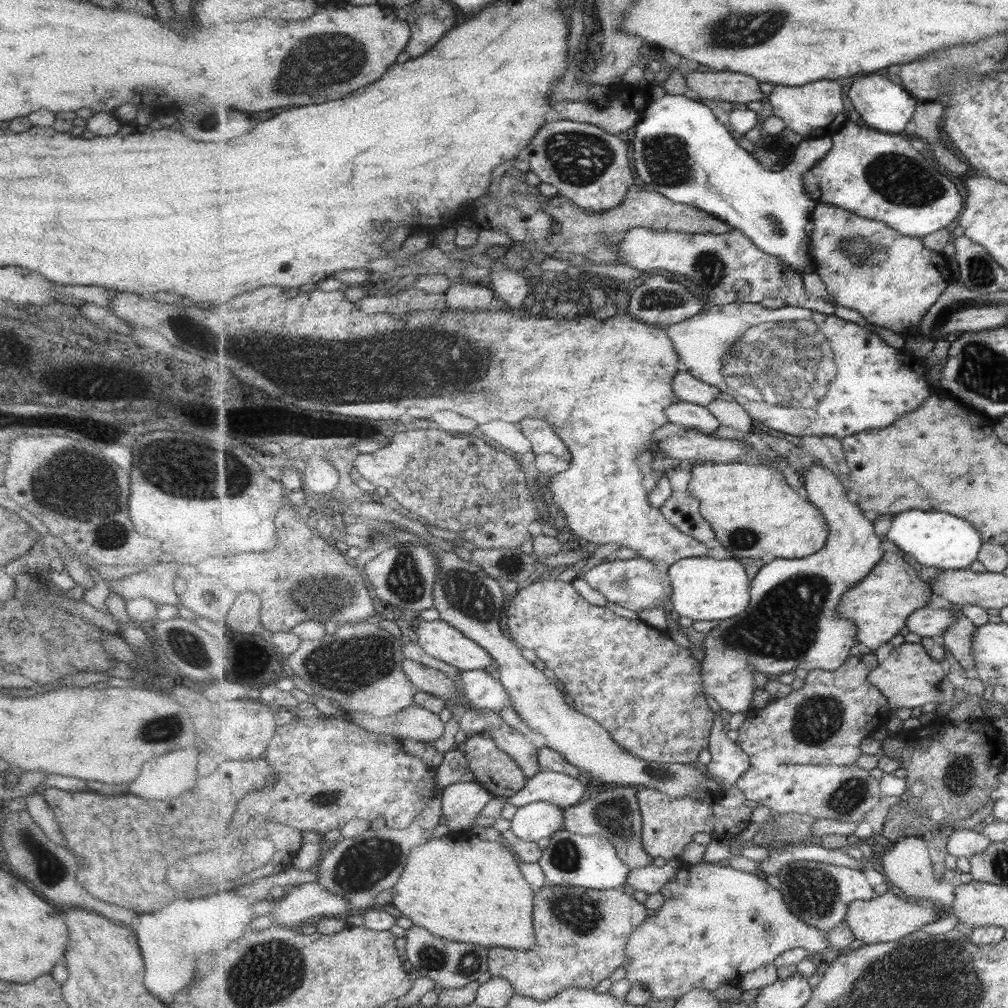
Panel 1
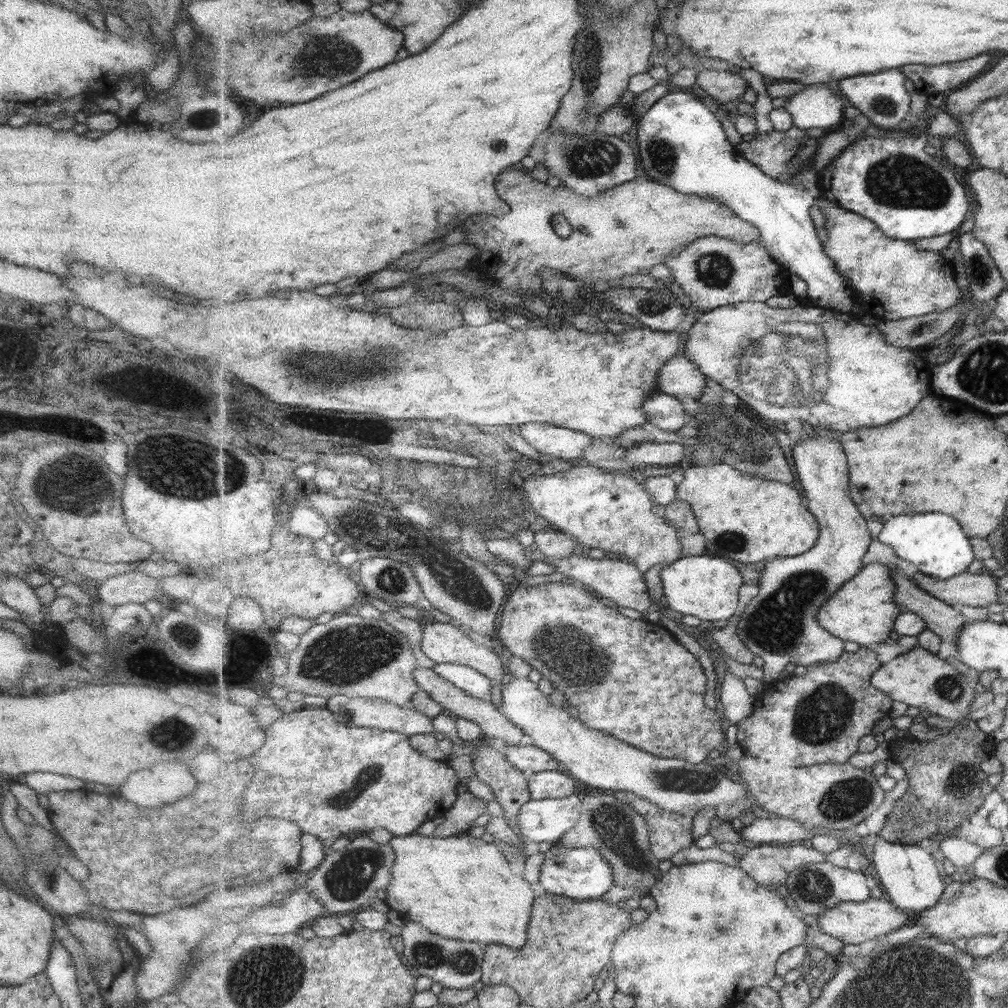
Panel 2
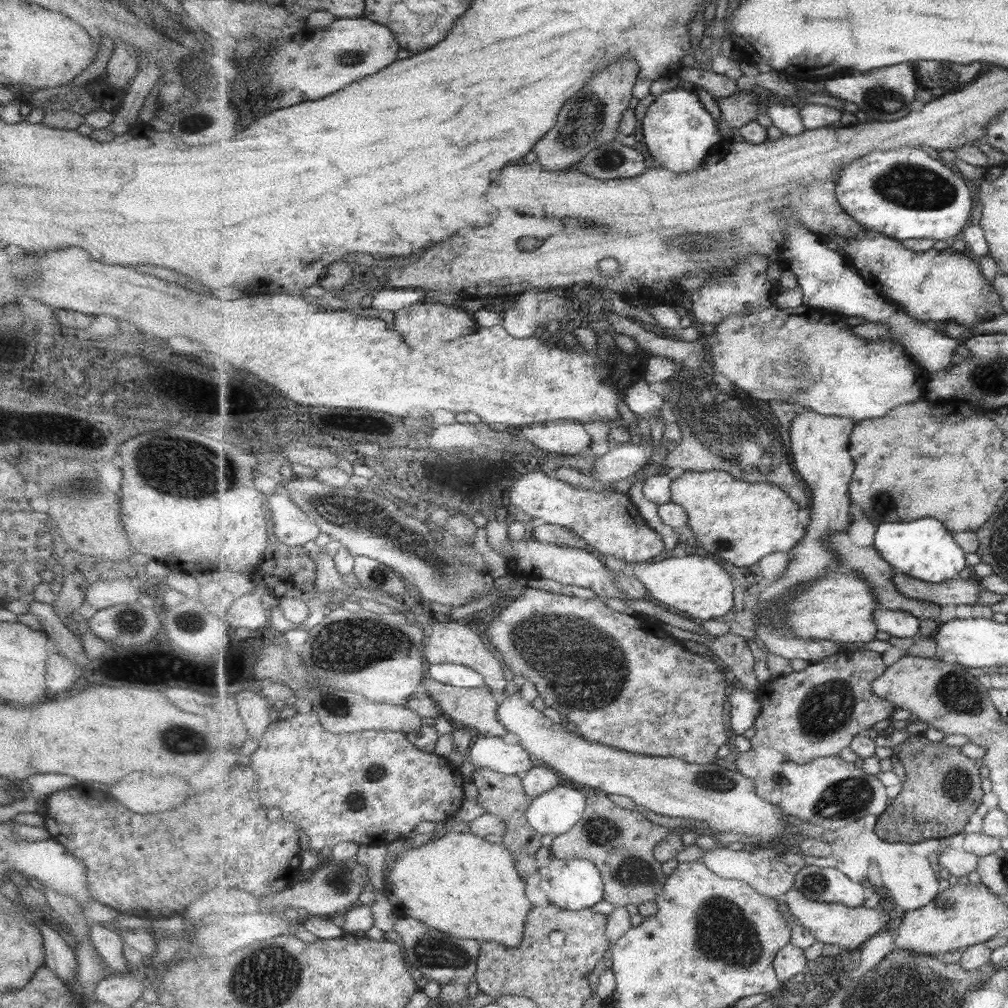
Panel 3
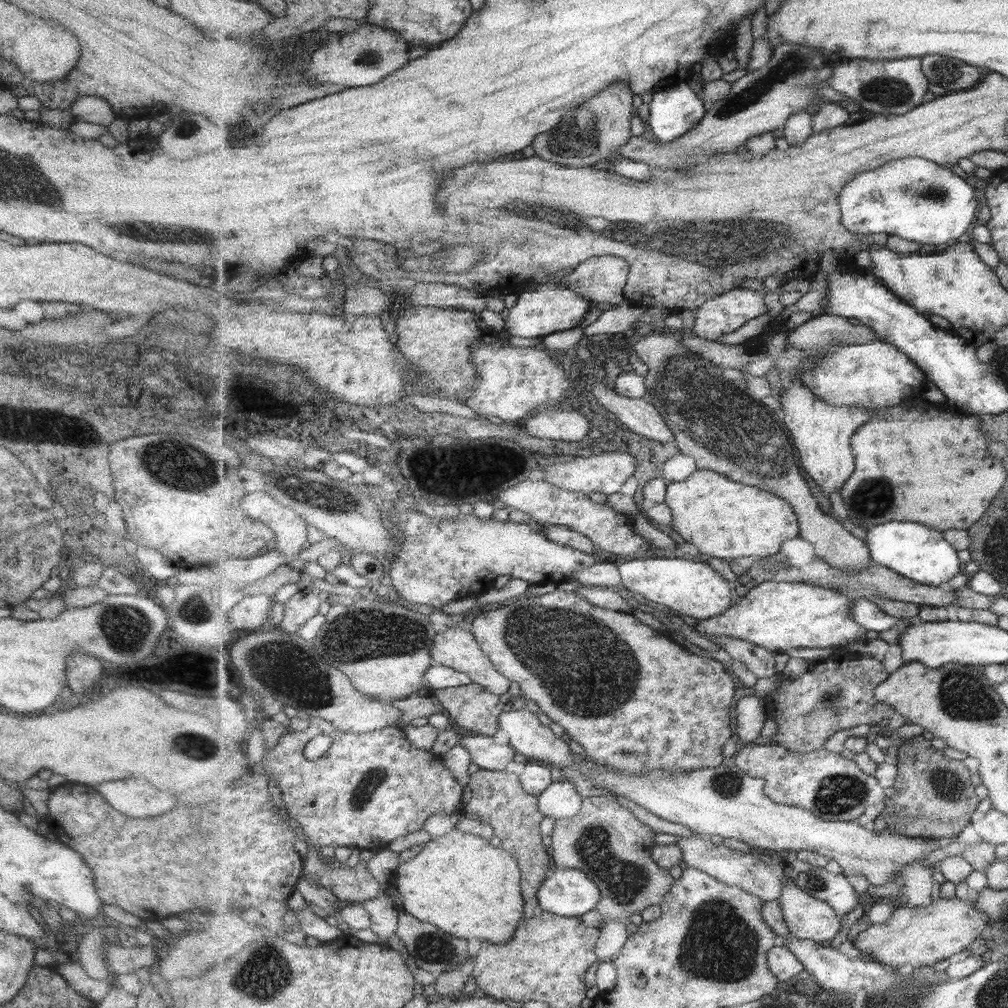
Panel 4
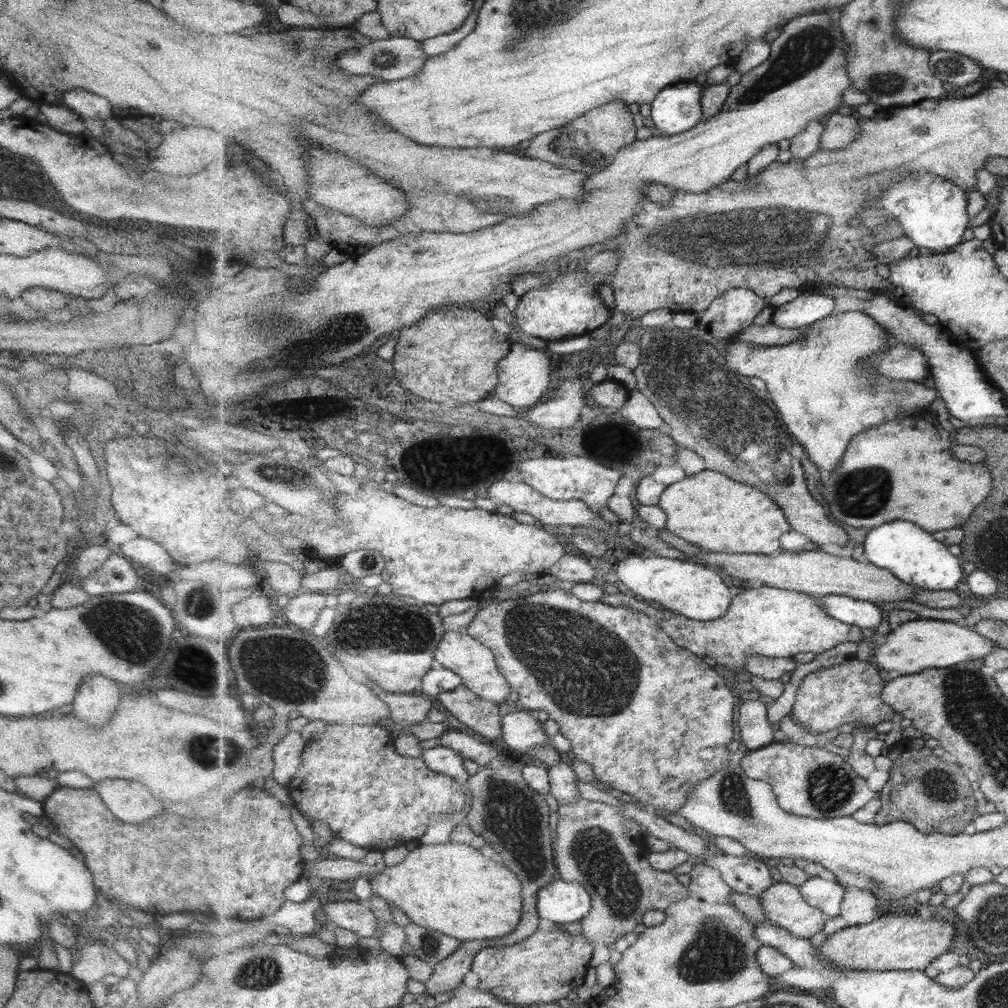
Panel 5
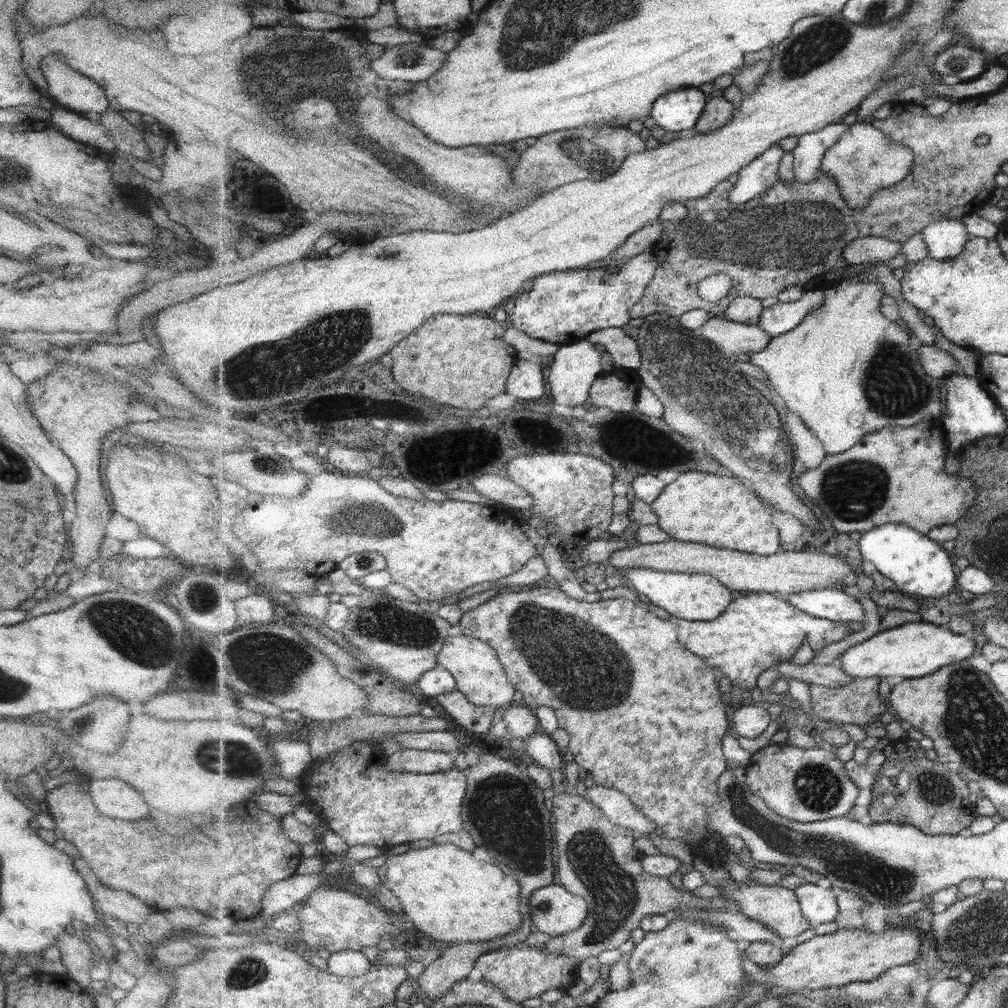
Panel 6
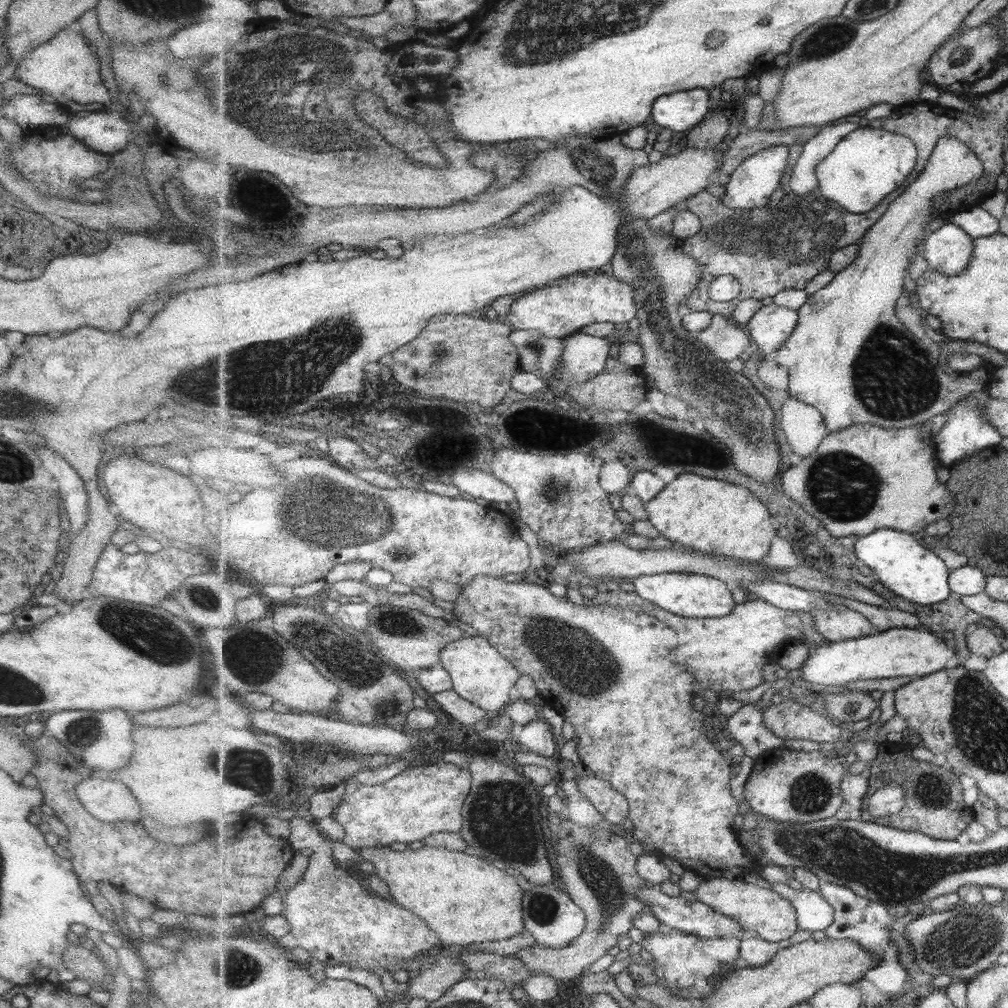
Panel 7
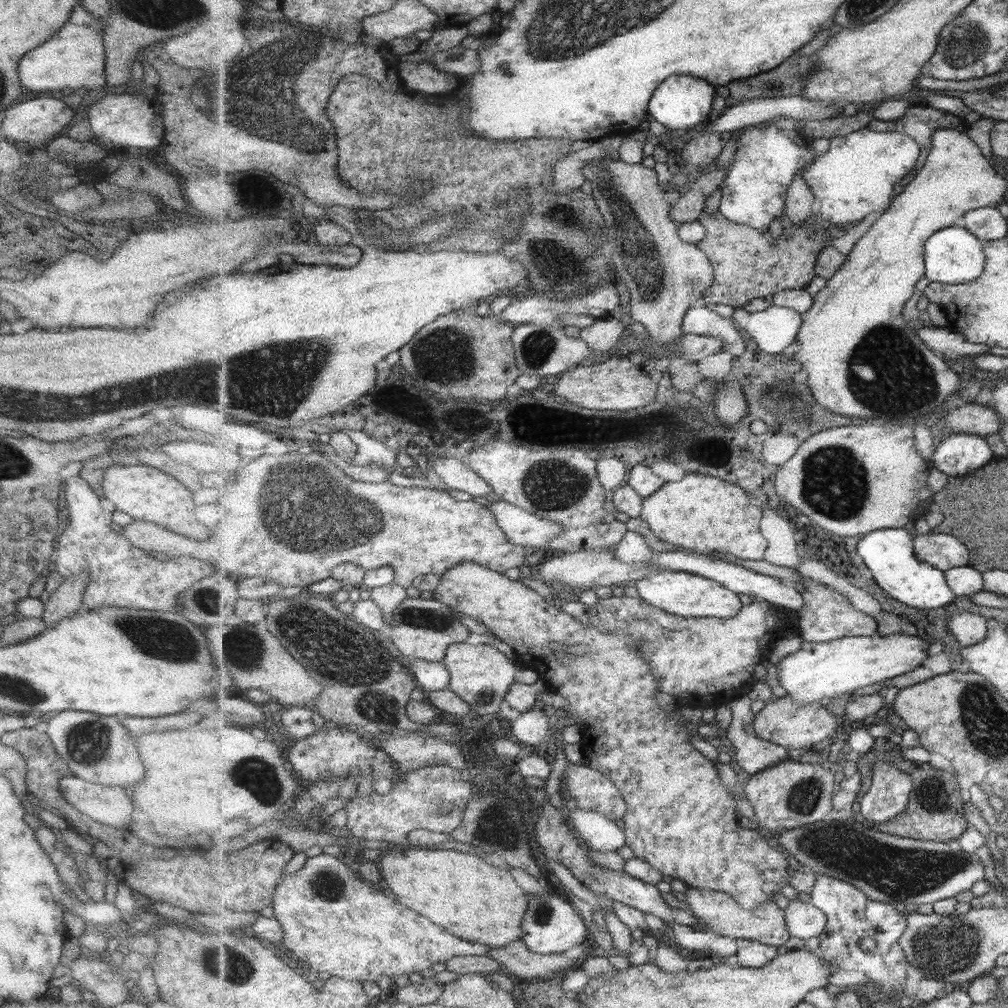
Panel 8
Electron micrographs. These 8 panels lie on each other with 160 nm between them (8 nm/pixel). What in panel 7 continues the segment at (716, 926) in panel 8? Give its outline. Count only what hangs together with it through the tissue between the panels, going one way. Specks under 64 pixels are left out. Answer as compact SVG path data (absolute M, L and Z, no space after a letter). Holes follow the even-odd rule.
M717 876L701 884L696 890L696 899L713 908L713 911L740 922L749 935L761 937L767 942L778 943L789 940L799 930L797 910L789 900L773 892L772 889L761 888L743 881L733 882Z

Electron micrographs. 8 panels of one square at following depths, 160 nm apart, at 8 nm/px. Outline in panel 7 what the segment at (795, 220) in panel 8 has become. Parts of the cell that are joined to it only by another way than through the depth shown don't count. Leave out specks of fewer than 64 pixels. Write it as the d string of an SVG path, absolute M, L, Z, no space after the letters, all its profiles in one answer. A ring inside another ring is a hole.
M848 121L839 125L825 125L818 136L808 140L802 146L803 150L792 168L790 190L795 194L809 194L816 191L819 188L817 166L836 150L843 138L859 127L860 123Z

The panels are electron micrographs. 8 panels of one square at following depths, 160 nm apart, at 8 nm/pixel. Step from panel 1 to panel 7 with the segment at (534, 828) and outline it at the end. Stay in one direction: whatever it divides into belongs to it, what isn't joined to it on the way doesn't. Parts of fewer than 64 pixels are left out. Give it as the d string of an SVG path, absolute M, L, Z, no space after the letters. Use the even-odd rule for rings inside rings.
M539 718L522 726L522 731L518 739L513 741L513 746L550 757L558 752L555 741L551 724L548 724L543 718Z

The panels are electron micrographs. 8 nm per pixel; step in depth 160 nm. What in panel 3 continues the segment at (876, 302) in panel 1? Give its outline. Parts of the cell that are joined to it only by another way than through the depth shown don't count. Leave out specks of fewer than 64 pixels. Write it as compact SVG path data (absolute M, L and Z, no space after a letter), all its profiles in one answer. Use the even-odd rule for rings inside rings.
M866 228L866 235L863 238L847 238L847 241L848 245L843 248L842 254L847 256L851 266L861 276L864 276L873 288L881 291L882 295L920 321L953 320L966 328L976 328L983 321L993 320L996 316L1006 313L1002 296L996 291L993 282L983 276L983 270L981 270L978 260L966 251L959 252L946 248L915 252L905 248L901 241L868 228Z

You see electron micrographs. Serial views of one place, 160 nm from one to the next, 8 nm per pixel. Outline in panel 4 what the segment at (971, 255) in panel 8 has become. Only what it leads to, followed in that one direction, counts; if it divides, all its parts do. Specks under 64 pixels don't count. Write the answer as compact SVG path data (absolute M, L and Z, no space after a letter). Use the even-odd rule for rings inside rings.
M920 156L900 158L853 179L840 196L842 223L861 235L887 233L921 244L953 244L977 216L977 194L951 169Z

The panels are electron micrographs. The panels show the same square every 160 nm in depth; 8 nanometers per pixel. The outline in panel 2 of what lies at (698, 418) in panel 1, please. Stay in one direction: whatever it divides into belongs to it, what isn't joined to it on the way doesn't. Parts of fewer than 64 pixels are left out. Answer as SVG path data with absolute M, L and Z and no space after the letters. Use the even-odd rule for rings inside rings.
M662 391L653 392L644 402L644 413L647 422L665 432L676 434L683 426L691 424L684 403Z

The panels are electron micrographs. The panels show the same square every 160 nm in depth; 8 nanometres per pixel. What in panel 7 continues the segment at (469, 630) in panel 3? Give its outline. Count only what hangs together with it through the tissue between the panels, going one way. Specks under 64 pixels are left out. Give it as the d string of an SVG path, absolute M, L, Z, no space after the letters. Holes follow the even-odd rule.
M464 636L461 640L448 644L441 653L441 662L453 679L454 691L460 694L461 698L491 712L497 712L505 704L510 704L509 694L511 694L511 688L517 684L520 672L485 637Z

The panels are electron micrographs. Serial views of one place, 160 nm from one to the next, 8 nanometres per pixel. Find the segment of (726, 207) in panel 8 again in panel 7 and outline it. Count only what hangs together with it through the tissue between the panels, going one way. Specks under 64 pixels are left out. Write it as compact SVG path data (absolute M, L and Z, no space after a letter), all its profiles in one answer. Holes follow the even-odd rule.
M773 146L750 156L736 171L730 175L730 181L726 184L724 203L729 208L741 210L753 210L767 206L771 196L779 190L783 174L789 166L789 146Z

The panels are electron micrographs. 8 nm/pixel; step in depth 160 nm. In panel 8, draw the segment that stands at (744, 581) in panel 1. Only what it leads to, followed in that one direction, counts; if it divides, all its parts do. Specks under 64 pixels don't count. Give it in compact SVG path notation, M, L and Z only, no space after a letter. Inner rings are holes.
M659 570L659 572L636 583L639 595L650 605L660 608L669 614L683 618L732 619L740 614L744 607L736 592L725 588L716 580L705 578L691 572L675 572Z

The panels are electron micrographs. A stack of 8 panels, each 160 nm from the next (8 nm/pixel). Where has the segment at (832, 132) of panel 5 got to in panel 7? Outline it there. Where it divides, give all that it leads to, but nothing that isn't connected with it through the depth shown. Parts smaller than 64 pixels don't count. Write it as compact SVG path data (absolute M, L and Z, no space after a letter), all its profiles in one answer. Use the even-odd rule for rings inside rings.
M860 126L839 142L836 150L817 166L816 173L819 189L825 198L838 202L853 214L863 214L873 211L883 198L895 192L895 188L899 188L913 172L915 164L917 164L917 146L908 136L870 126Z

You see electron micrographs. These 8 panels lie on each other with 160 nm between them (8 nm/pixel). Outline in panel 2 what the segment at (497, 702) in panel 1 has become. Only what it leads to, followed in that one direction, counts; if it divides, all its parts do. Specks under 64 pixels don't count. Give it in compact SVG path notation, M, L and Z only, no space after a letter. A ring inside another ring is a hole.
M455 663L436 664L432 670L472 697L492 700L492 680L477 670Z

